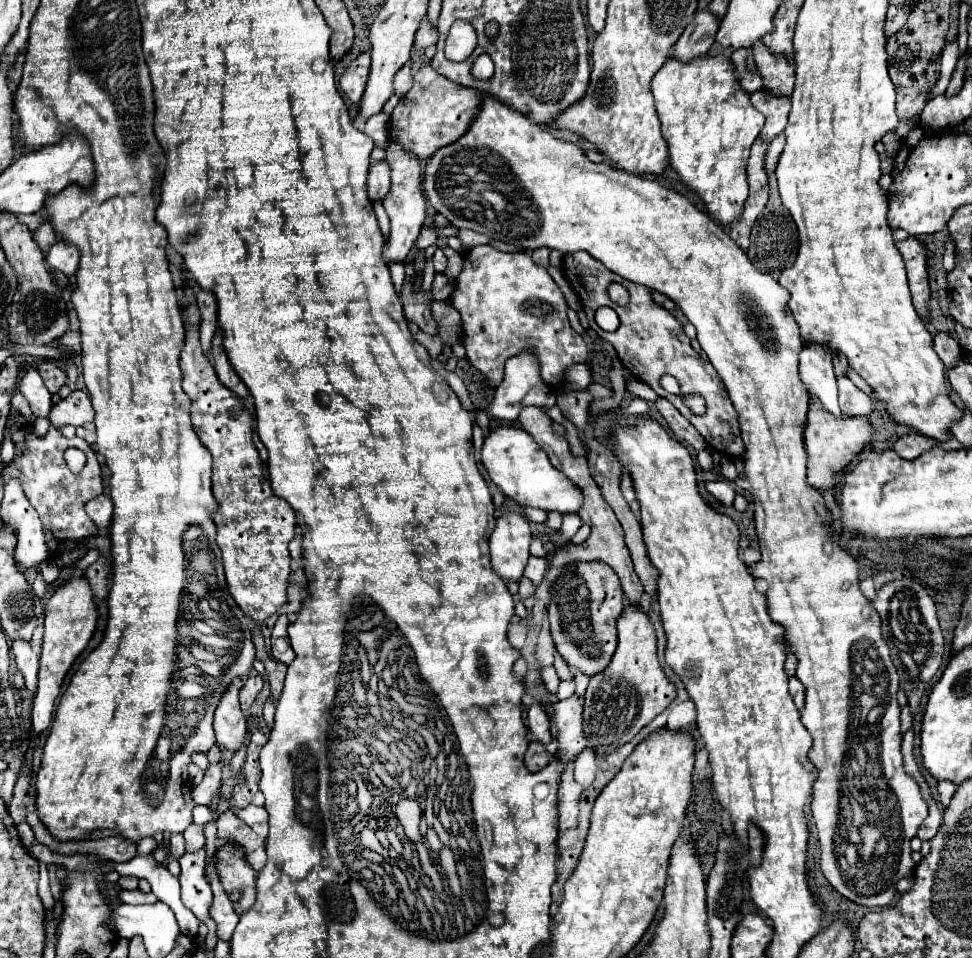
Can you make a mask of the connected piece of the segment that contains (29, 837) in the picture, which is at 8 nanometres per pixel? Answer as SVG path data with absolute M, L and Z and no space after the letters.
M24 821L16 826L19 838L25 848L29 851L31 845L35 841L35 835L30 825Z

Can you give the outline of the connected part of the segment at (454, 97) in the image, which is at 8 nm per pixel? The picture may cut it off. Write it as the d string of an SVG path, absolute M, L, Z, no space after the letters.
M423 66L415 74L413 88L399 100L391 114L389 136L393 142L401 144L405 150L415 154L419 160L429 158L441 146L455 142L465 134L469 122L479 108L479 92L451 82L449 78L437 74L431 66Z

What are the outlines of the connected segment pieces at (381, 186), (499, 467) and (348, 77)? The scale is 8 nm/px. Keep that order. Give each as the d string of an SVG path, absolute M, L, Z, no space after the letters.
M373 162L367 178L367 198L371 202L383 200L383 196L389 192L389 184L391 184L391 178L389 178L387 162Z
M499 426L485 436L481 450L481 462L489 472L489 478L499 486L499 490L513 498L519 506L531 506L541 510L555 510L559 514L577 514L583 506L581 490L565 478L547 458L545 450L535 442L535 438L513 426Z
M361 52L357 56L357 60L351 62L347 72L339 80L339 86L343 88L343 92L355 104L363 98L363 92L365 92L365 86L367 86L367 78L369 78L369 66L371 66L369 54Z

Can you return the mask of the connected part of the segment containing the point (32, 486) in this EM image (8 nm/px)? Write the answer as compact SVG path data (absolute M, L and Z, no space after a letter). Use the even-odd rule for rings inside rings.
M49 426L47 434L43 434L43 436L37 436L31 430L33 428L25 430L25 450L17 448L15 458L3 466L1 480L9 482L11 478L15 478L21 482L27 500L37 510L37 514L43 522L43 532L47 538L49 554L51 554L51 558L47 558L47 560L57 562L57 558L61 554L69 554L75 548L83 548L85 542L97 534L97 524L85 514L83 504L103 492L101 466L95 458L95 452L83 438L75 436L73 440L67 442L67 438L63 438L55 426ZM69 446L75 446L87 454L85 470L81 470L79 474L73 474L63 460L63 452Z

